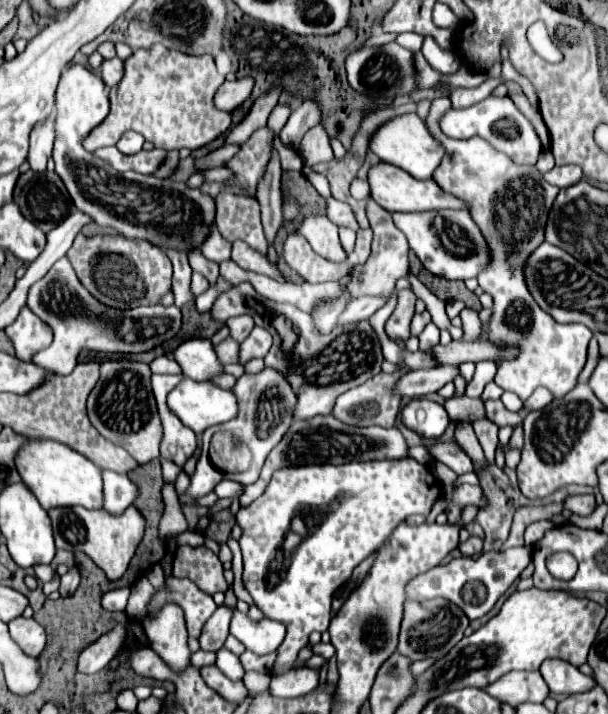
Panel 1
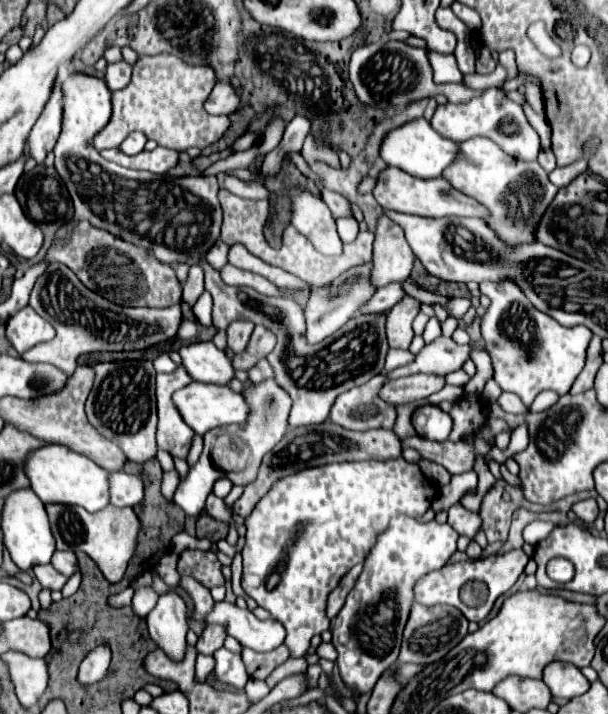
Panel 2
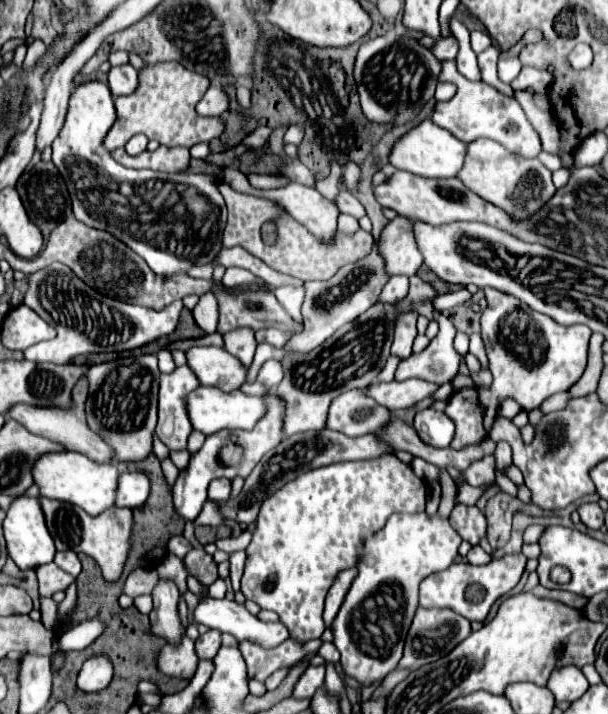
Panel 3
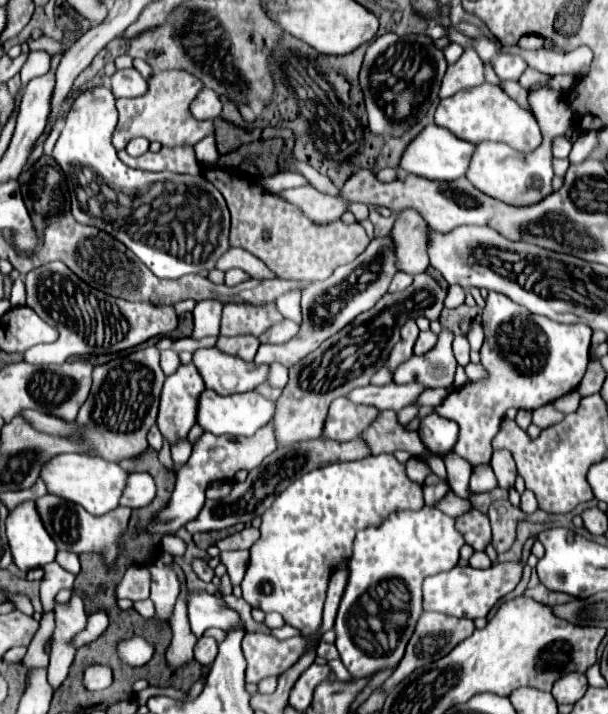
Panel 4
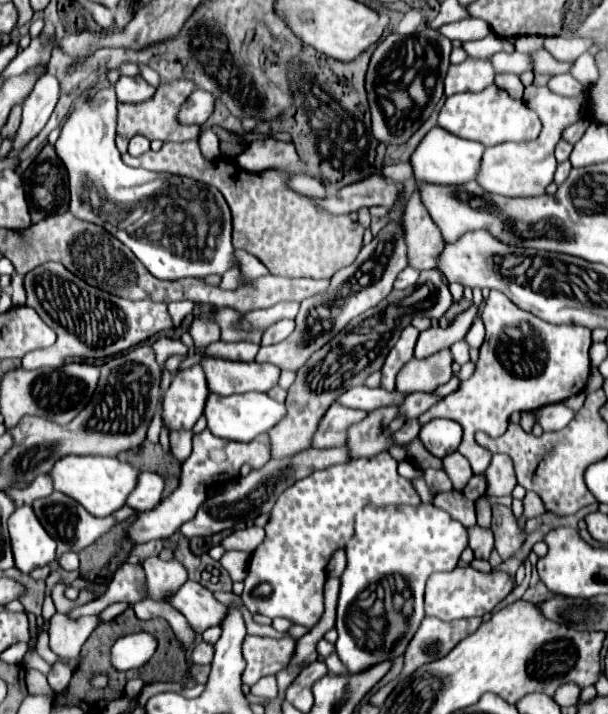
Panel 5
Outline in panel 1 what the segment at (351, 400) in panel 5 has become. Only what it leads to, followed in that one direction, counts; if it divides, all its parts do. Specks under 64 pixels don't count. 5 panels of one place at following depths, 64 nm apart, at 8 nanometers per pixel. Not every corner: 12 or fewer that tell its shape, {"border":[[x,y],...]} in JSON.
{"border":[[458,368],[408,372],[396,386],[404,398],[438,392]]}

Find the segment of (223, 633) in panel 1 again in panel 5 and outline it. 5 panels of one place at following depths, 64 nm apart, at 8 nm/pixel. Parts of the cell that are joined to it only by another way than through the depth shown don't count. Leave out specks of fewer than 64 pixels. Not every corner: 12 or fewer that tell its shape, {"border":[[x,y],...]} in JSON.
{"border":[[196,644],[190,660],[194,664],[210,664],[214,644]]}

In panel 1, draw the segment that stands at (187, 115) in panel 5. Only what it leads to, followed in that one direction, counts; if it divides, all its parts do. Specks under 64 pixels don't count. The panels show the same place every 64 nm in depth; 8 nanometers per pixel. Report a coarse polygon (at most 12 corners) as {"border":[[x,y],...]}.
{"border":[[252,76],[224,82],[216,106],[232,112],[252,94]]}

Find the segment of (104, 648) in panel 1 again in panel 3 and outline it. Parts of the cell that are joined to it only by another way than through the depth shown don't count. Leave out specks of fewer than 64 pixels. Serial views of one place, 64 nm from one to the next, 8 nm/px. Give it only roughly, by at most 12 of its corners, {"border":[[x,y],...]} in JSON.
{"border":[[106,656],[84,662],[77,686],[84,692],[106,688],[113,666]]}

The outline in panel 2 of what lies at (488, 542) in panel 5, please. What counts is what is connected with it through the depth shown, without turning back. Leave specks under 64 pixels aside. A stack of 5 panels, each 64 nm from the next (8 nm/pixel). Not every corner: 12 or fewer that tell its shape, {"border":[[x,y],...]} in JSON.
{"border":[[460,502],[448,508],[448,524],[470,540],[480,530],[480,516]]}

